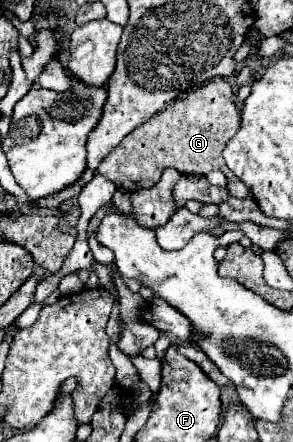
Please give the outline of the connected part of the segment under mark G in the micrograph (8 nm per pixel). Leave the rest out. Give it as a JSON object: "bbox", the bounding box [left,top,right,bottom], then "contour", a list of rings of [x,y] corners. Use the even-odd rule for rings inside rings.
{"bbox":[96,78,249,198],"contour":[[[213,78],[195,92],[183,94],[173,100],[167,110],[157,114],[141,128],[135,128],[113,148],[109,156],[105,156],[96,171],[117,184],[117,188],[123,188],[125,192],[135,192],[153,186],[161,178],[165,168],[175,168],[181,174],[197,176],[205,176],[211,170],[221,170],[227,176],[229,192],[237,198],[247,198],[249,188],[233,172],[229,172],[221,156],[227,142],[237,134],[239,124],[241,110],[235,104],[231,84],[223,78]]]}

